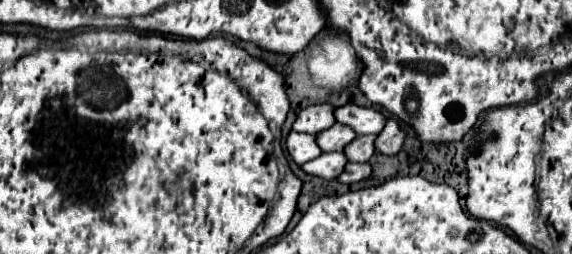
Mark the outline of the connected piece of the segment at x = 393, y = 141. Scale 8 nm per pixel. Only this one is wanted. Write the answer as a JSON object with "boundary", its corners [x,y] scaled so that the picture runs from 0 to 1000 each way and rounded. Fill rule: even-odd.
{"boundary":[[[680,465],[673,504],[666,512],[666,528],[659,528],[656,543],[656,575],[659,575],[659,598],[673,606],[673,614],[687,614],[701,591],[701,567],[705,567],[705,543],[708,528],[701,520],[694,472]]]}

